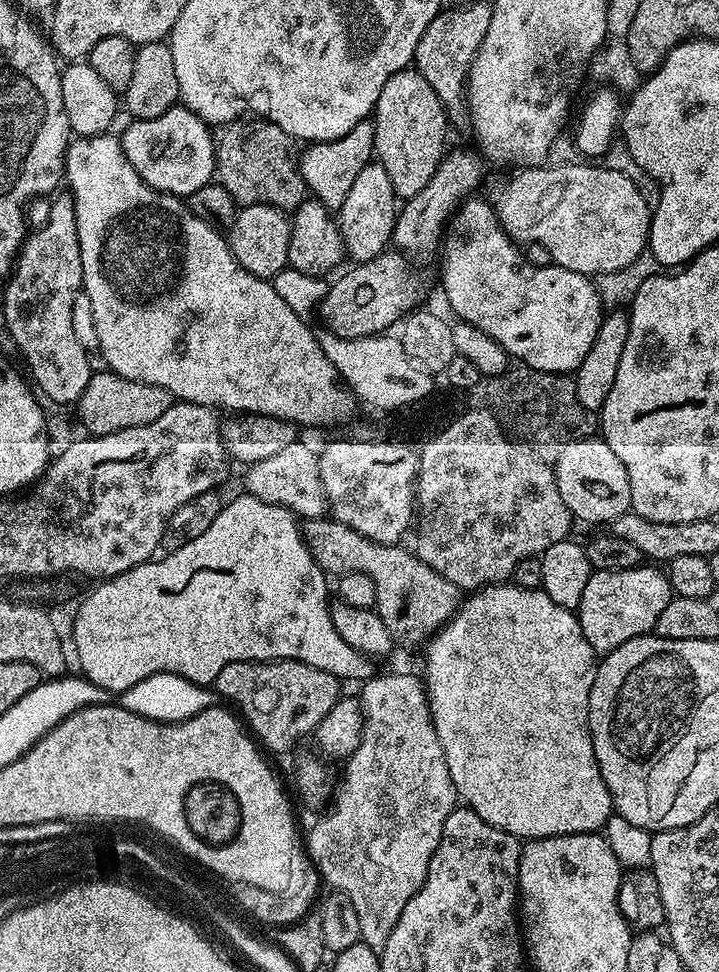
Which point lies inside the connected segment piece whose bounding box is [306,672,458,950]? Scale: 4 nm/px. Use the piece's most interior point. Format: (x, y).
(375, 844)

